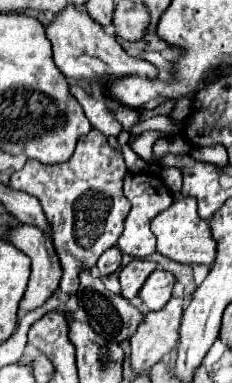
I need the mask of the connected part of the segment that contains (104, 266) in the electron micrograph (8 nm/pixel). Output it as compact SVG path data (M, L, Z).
M109 248L101 254L99 262L97 262L97 270L101 274L101 278L107 278L109 274L113 274L117 268L121 266L121 250L119 248Z

